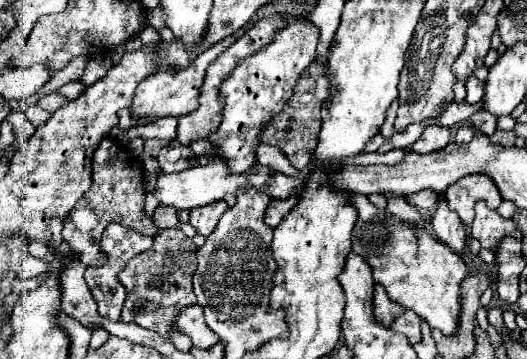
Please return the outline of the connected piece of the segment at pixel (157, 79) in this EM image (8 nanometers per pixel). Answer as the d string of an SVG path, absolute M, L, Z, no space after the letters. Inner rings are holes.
M236 37L222 39L220 43L212 45L204 53L200 53L186 69L182 69L178 73L156 73L156 75L150 75L148 79L144 79L144 83L140 83L140 87L136 89L136 95L134 95L132 113L136 115L136 119L144 123L144 121L158 121L162 117L182 117L182 115L188 115L188 113L196 111L198 97L200 97L200 87L204 83L204 75L206 75L208 65L222 51L226 51L234 41L236 41Z

